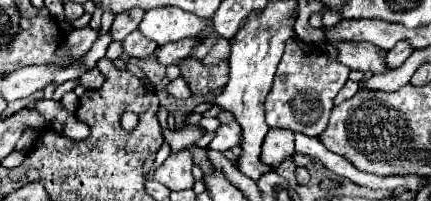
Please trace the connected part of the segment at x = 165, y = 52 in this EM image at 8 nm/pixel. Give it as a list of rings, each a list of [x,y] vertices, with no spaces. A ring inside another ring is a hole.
[[[179,40],[179,42],[175,42],[175,44],[159,46],[157,52],[155,52],[155,58],[157,58],[159,64],[169,66],[169,64],[175,64],[175,62],[187,58],[195,46],[197,46],[195,40]]]

